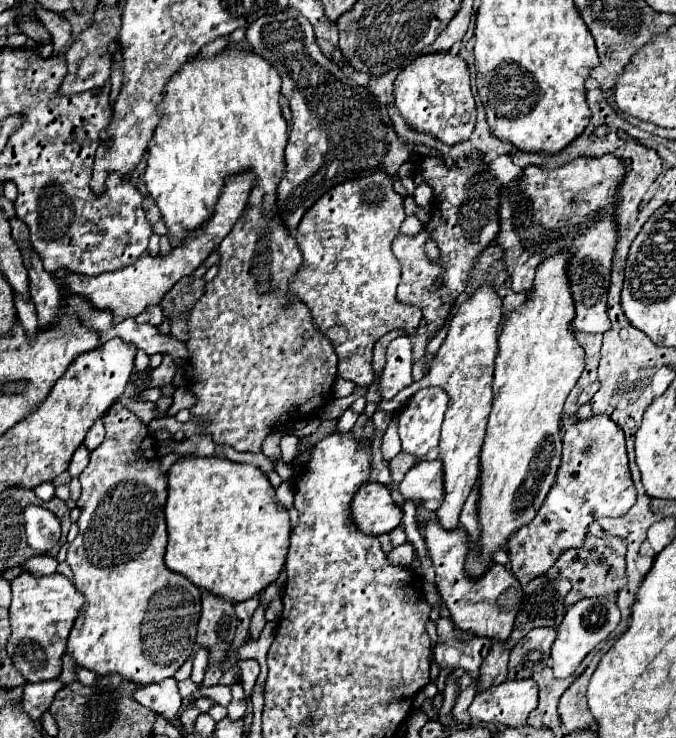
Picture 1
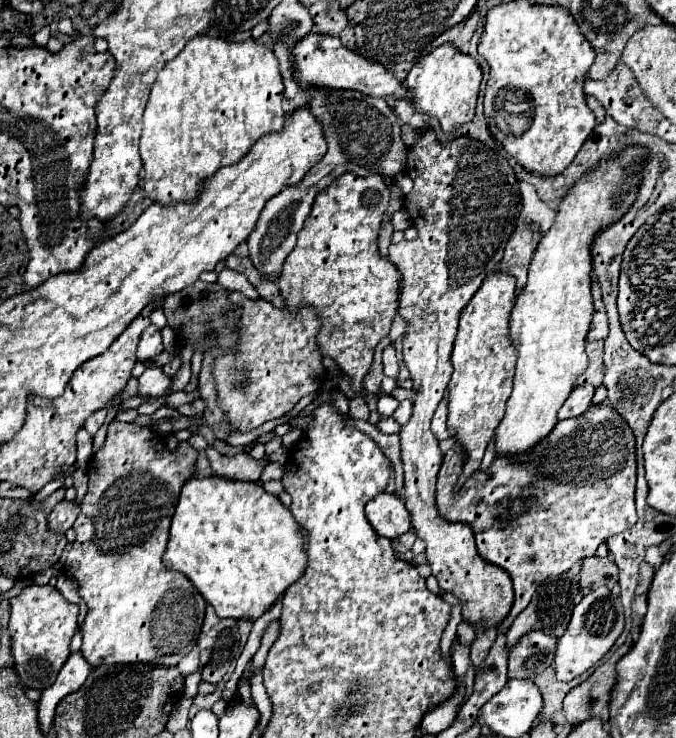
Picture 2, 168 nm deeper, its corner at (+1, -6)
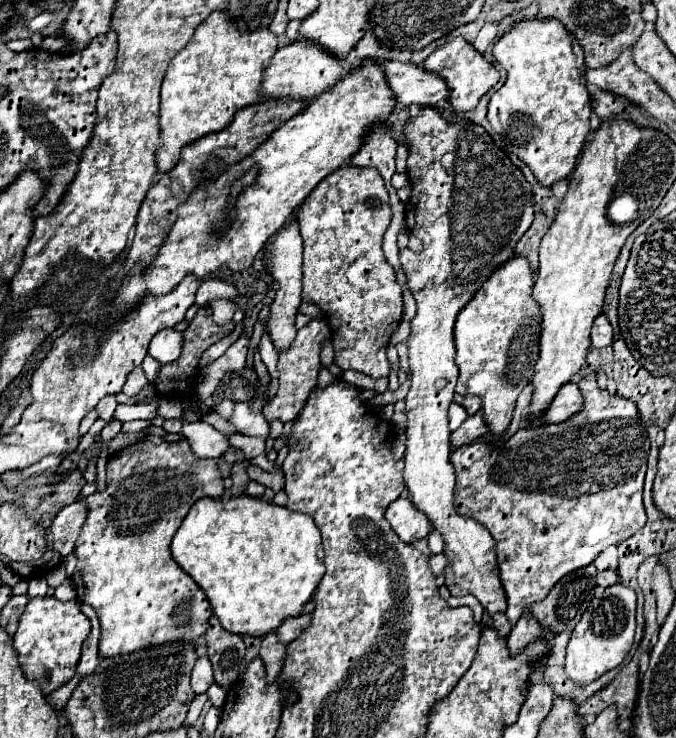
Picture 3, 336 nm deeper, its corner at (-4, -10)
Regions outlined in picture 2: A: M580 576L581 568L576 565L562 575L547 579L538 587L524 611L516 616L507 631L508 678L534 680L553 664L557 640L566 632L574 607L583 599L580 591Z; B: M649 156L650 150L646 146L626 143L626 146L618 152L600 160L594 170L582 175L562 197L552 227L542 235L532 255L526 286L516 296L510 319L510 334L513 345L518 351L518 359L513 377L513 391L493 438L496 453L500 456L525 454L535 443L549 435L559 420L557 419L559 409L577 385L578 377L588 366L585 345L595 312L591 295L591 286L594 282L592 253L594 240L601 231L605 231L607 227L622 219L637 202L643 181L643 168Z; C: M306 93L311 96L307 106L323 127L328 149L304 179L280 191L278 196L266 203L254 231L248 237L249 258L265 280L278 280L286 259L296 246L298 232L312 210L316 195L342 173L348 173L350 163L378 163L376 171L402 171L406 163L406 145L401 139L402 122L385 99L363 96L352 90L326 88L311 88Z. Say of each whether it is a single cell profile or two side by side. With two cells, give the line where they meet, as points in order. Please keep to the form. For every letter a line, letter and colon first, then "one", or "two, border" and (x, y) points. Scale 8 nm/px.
A: two, border (557, 639), (542, 630), (529, 630), (508, 649)
B: one
C: one

